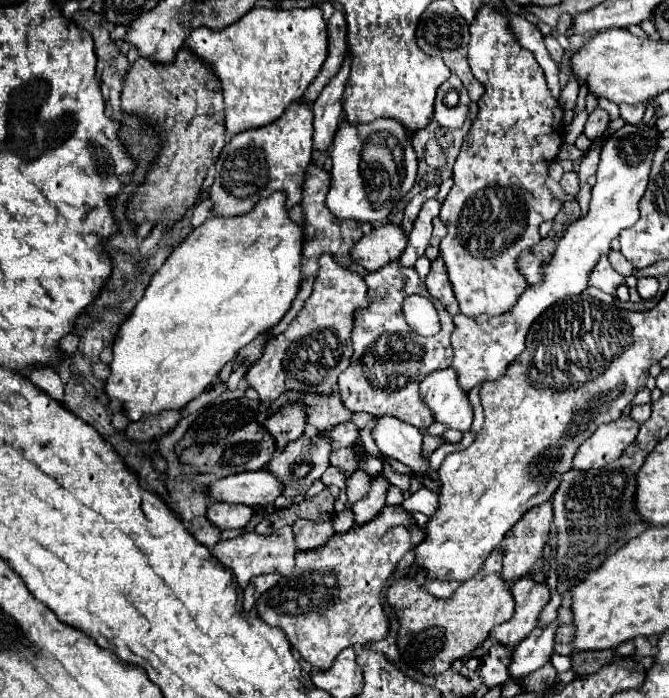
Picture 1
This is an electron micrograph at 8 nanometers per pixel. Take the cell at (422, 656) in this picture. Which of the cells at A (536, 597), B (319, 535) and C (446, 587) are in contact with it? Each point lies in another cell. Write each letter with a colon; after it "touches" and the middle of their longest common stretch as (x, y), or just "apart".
A: touches (513, 612)
B: apart
C: touches (439, 596)

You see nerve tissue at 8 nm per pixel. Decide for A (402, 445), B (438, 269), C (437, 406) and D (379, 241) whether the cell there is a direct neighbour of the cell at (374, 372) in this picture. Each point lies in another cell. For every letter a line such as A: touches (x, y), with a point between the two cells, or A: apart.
A: touches (399, 419)
B: touches (437, 299)
C: touches (421, 394)
D: touches (384, 265)

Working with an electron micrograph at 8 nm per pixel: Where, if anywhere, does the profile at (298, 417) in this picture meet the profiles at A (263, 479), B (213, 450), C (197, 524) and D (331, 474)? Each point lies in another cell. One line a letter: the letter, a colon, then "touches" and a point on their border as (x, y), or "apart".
A: apart
B: touches (271, 435)
C: apart
D: apart

